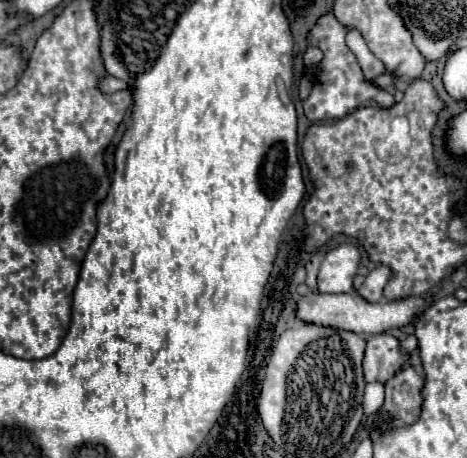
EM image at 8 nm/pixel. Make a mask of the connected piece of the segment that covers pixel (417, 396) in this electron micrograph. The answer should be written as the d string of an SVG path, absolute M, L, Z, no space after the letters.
M405 367L385 383L383 415L391 413L395 421L391 427L411 425L421 413L421 385L423 377L417 369Z

